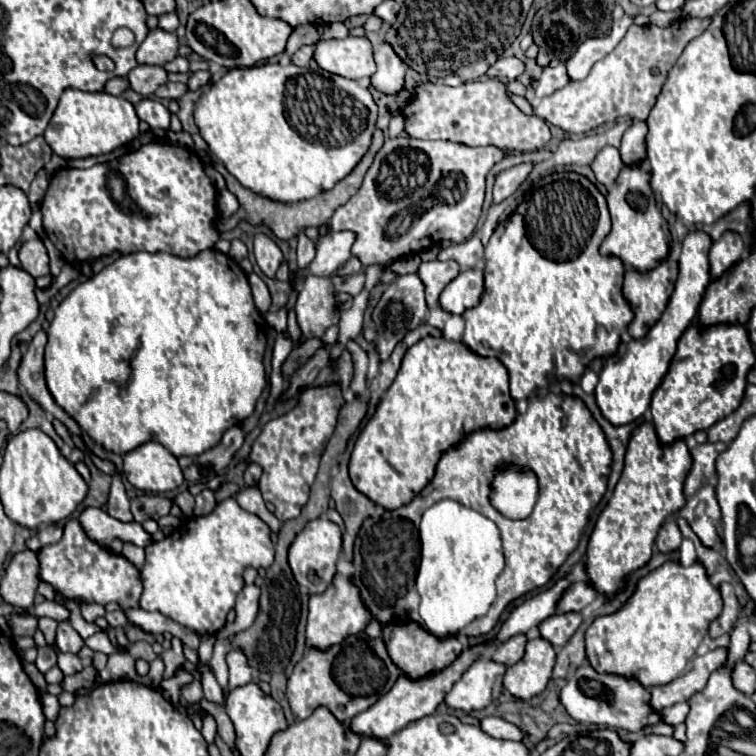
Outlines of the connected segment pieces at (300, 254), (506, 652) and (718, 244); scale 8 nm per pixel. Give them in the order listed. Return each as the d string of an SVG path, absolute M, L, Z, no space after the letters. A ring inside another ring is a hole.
M299 233L297 239L299 239L299 245L297 245L297 263L299 263L299 269L303 271L303 269L307 269L307 265L315 257L315 243L305 233Z
M517 635L517 637L511 637L509 641L501 643L493 653L491 653L491 661L497 661L497 663L503 663L507 667L515 665L523 653L525 653L525 643L527 643L527 637L525 635Z
M725 231L721 239L713 243L709 249L709 263L711 263L711 275L721 277L733 263L747 257L747 245L743 237L735 231Z

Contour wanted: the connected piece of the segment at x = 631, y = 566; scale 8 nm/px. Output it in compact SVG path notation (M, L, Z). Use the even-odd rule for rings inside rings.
M643 421L633 429L625 453L625 469L615 485L613 497L601 511L587 545L585 571L589 575L589 583L597 591L611 597L623 587L623 577L627 573L643 567L651 559L653 541L661 523L685 505L683 483L691 463L693 459L685 439L673 441L673 445L661 445L653 423L649 421Z

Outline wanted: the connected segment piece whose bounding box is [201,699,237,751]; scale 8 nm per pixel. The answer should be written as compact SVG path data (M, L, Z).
M203 699L203 701L201 701L201 707L203 707L203 709L207 709L207 711L215 717L219 737L229 745L229 749L231 749L231 751L235 751L235 749L237 749L237 747L235 747L235 729L233 729L233 723L229 721L229 717L227 717L225 709L223 709L223 707L219 707L219 705L215 705L215 703L209 703L207 699Z

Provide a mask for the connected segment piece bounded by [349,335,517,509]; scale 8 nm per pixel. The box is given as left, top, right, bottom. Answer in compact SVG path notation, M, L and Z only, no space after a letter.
M427 335L427 337L423 337L421 341L417 341L413 347L407 349L407 353L405 353L405 357L403 357L403 361L401 361L401 369L399 369L395 381L391 383L391 387L389 387L387 393L383 395L381 403L377 405L375 415L373 415L373 417L367 421L367 425L361 429L361 433L359 433L357 441L355 441L355 449L353 449L353 453L351 453L351 461L349 461L349 475L351 475L351 481L353 481L353 485L355 485L363 495L367 495L373 503L377 503L377 505L381 505L381 507L385 507L385 509L397 509L397 507L401 507L401 505L407 505L417 493L421 493L421 489L433 479L435 467L437 467L437 461L439 461L441 453L447 451L449 447L457 445L463 435L467 435L469 431L481 429L481 427L495 427L495 429L497 429L497 427L505 427L505 425L509 425L515 417L517 417L517 407L515 407L515 399L513 399L511 393L509 393L509 375L507 375L505 365L503 365L497 357L481 357L481 355L473 353L473 351L471 351L465 343L461 343L461 341L449 341L449 339L445 339L445 337L431 337L431 335Z

